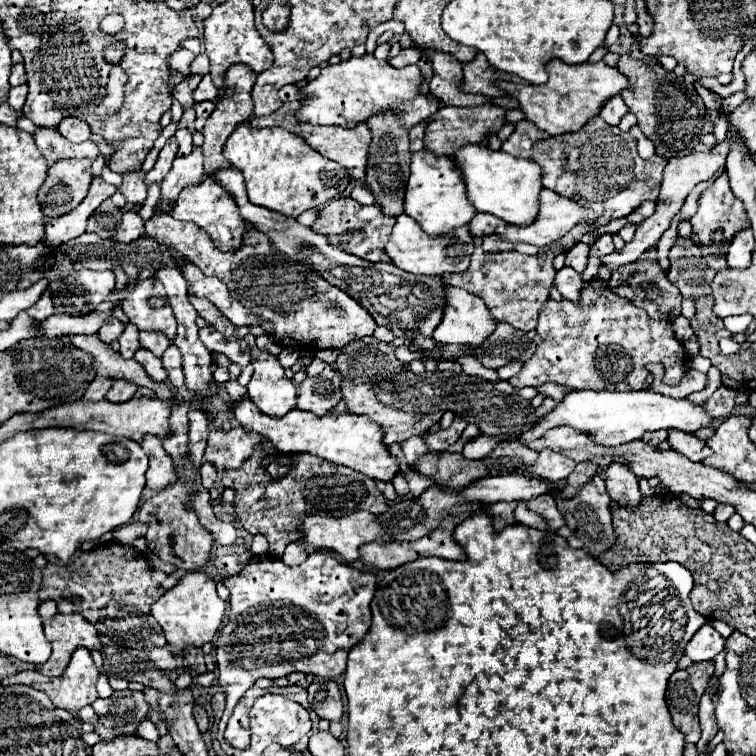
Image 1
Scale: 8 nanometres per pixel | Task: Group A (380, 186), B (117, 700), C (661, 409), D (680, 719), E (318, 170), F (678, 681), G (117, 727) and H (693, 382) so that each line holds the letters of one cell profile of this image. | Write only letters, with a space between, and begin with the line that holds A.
A
B G
C
D F
E
H

